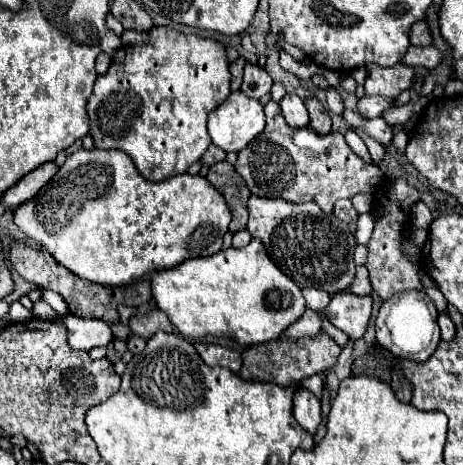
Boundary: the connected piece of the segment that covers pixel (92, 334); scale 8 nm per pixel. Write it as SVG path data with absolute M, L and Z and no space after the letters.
M68 315L64 319L64 325L70 333L68 341L74 349L90 351L92 347L108 345L108 341L112 339L110 327L102 319L82 319L82 317L76 317L76 315Z

